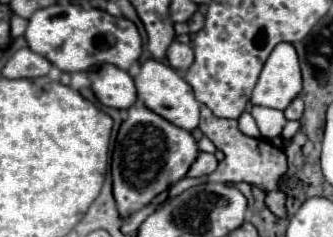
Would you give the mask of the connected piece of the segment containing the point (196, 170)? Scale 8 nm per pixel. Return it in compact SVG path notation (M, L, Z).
M201 152L199 154L199 158L195 160L195 164L191 166L191 170L189 170L189 174L187 176L195 176L195 178L201 178L201 176L207 176L207 174L211 174L215 168L217 168L217 158L215 158L215 154L207 154L207 152Z

